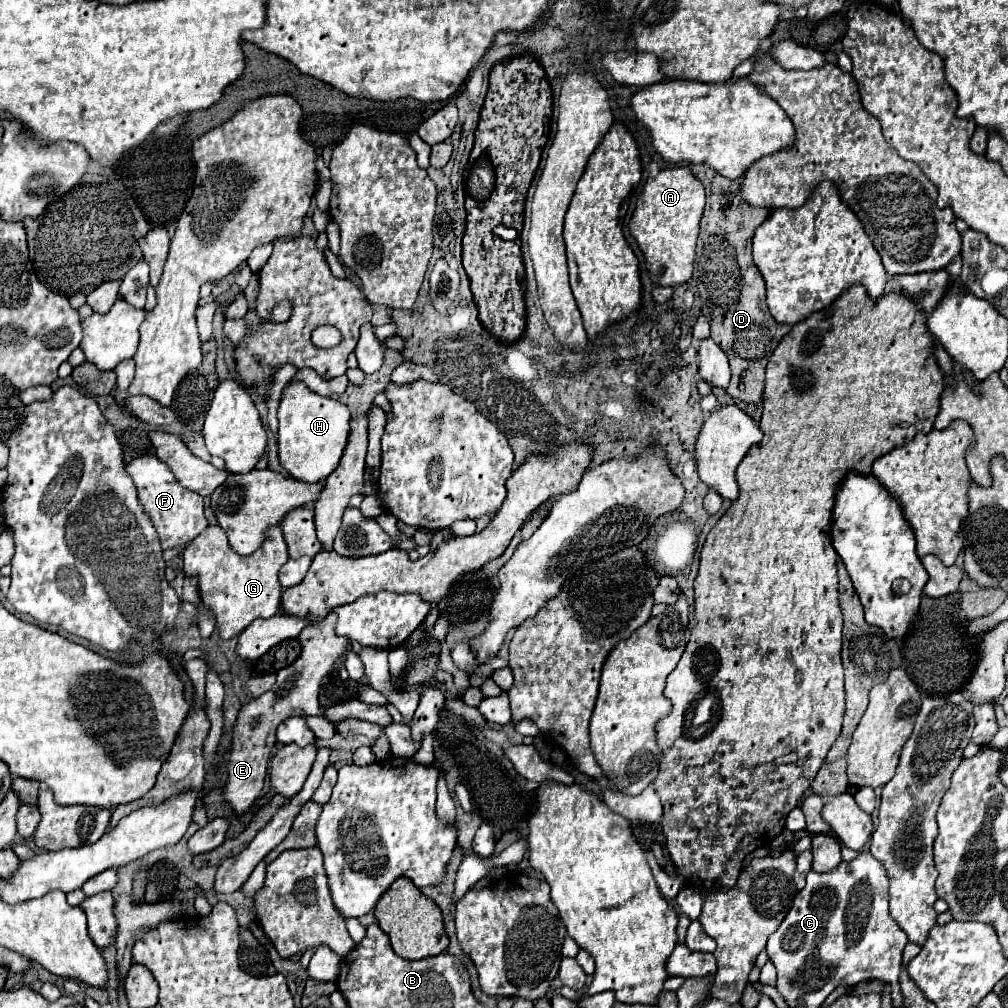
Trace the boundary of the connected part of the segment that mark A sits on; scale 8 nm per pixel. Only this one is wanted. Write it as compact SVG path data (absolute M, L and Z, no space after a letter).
M686 166L660 170L654 180L646 182L628 228L646 258L646 268L654 284L676 286L686 284L692 278L702 212L704 188Z

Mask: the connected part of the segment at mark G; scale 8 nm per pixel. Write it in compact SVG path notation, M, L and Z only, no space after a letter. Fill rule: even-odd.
M208 526L184 552L184 578L194 578L198 582L200 602L214 614L220 638L230 640L252 620L270 618L278 612L282 594L278 572L288 558L288 546L280 526L272 528L262 548L250 556L232 552L226 532L220 530L220 526Z

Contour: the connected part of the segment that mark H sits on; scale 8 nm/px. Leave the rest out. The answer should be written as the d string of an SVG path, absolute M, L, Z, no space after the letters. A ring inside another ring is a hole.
M292 380L282 390L278 408L278 456L286 472L302 482L318 482L328 478L338 466L350 432L350 412L346 404L318 396L304 382Z

